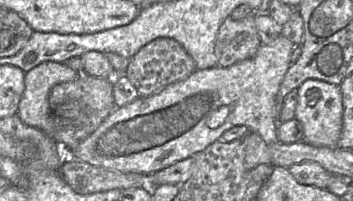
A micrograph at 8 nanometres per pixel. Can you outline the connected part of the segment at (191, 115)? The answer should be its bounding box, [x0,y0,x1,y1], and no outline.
[70,34,296,174]

